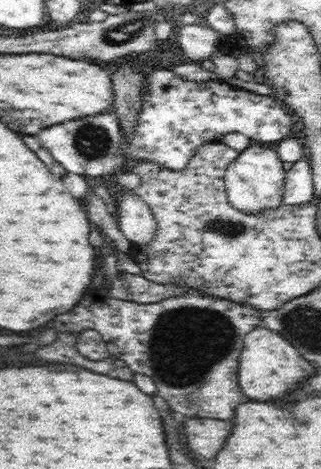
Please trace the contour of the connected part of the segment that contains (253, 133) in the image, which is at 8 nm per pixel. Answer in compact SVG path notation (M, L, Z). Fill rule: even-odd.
M154 69L153 71L145 71L145 85L146 92L144 98L142 99L142 106L140 109L140 114L136 123L136 128L133 133L128 135L128 140L123 138L123 130L121 130L121 126L119 122L117 122L117 112L115 112L115 108L111 108L109 111L106 111L102 114L97 114L94 116L81 116L76 117L75 119L64 121L61 125L52 125L49 129L43 129L38 133L39 141L41 141L41 145L45 145L49 151L51 151L51 155L67 169L67 171L71 171L71 173L77 175L89 175L91 177L99 177L103 175L113 175L113 173L118 173L121 169L129 168L130 164L135 161L154 161L159 165L165 166L167 169L172 169L173 171L181 171L181 169L185 169L187 163L189 163L190 159L193 157L194 153L197 151L197 148L204 143L214 140L215 135L219 133L219 135L225 135L227 133L241 133L246 135L250 139L255 139L255 141L262 141L263 143L273 143L280 142L282 139L288 138L291 135L291 127L293 127L293 123L291 122L291 116L287 114L287 108L279 103L275 97L271 97L270 95L259 95L255 94L255 92L251 92L242 88L237 88L228 82L219 81L219 80L208 80L203 82L197 81L188 81L183 80L179 75L175 74L173 70L169 69Z

